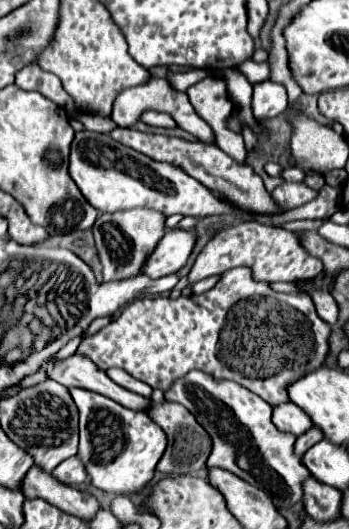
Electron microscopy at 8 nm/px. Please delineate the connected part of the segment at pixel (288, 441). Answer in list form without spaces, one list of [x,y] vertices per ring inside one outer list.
[[[190,371],[164,393],[164,399],[190,409],[196,421],[212,437],[212,453],[206,463],[208,467],[222,467],[268,493],[276,509],[290,509],[304,501],[302,487],[304,481],[308,481],[312,475],[308,473],[302,459],[292,453],[296,437],[290,433],[280,433],[274,427],[270,421],[272,407],[260,397],[232,381],[216,379],[200,371]]]

